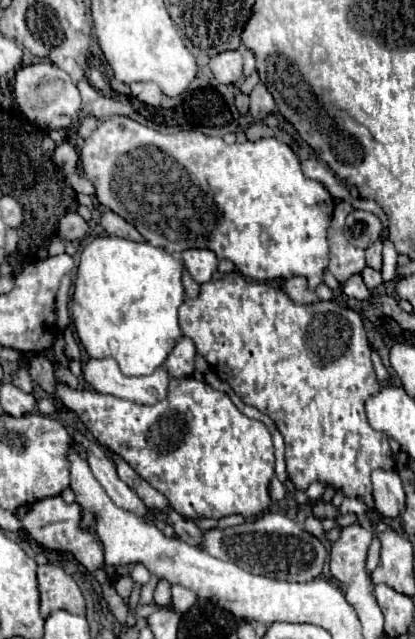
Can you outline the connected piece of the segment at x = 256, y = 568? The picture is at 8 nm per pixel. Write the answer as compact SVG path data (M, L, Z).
M265 512L257 520L225 530L219 528L205 530L201 540L201 550L205 550L207 554L219 560L239 564L239 568L251 574L261 574L267 578L287 580L287 582L315 580L323 572L323 564L327 558L325 546L315 536L311 536L295 520L279 512Z

